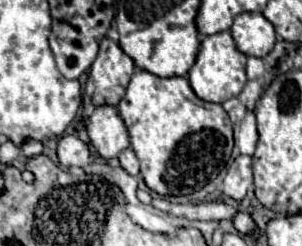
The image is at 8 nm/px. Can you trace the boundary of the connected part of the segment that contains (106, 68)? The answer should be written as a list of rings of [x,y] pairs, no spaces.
[[[105,38],[85,84],[85,104],[93,108],[103,104],[117,106],[133,72],[135,64],[131,58],[113,40]]]

